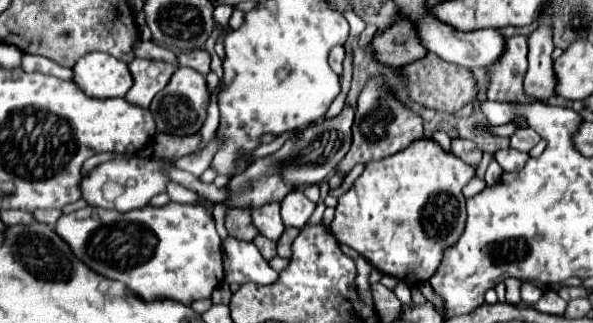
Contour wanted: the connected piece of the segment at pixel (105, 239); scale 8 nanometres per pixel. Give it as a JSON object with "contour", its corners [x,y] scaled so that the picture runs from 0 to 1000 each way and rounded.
{"contour":[[[342,622],[322,628],[282,628],[275,641],[241,641],[218,659],[201,659],[194,647],[164,647],[164,641],[140,641],[116,666],[103,666],[93,715],[106,740],[113,740],[116,765],[126,777],[140,814],[147,814],[157,839],[174,858],[197,864],[211,876],[224,907],[241,926],[261,920],[285,920],[322,944],[325,932],[356,920],[359,895],[376,870],[376,808],[373,808],[373,740],[363,715],[359,666],[342,635]]]}

